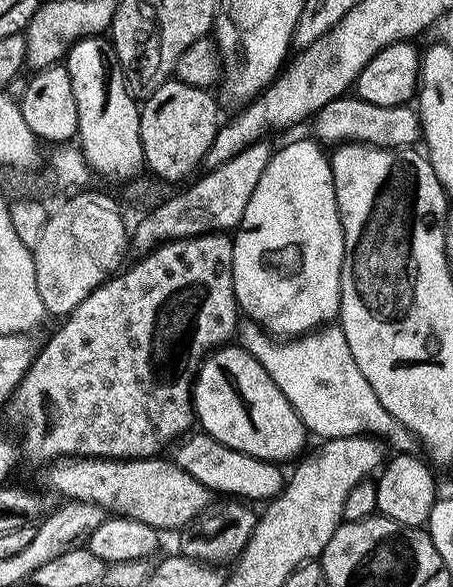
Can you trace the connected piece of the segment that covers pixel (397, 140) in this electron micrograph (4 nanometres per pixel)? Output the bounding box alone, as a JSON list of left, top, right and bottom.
[313,95,423,149]

